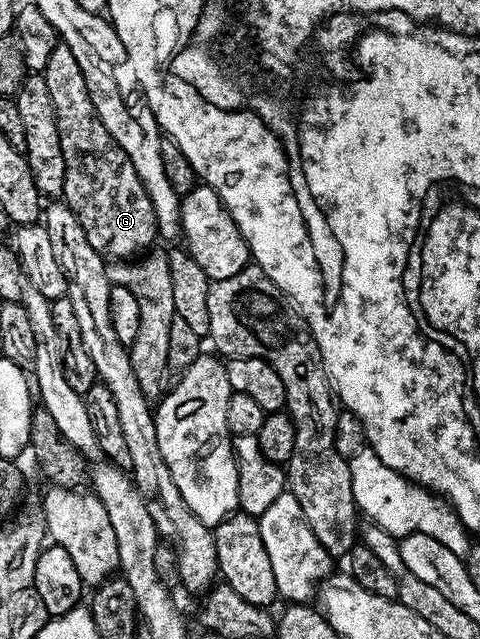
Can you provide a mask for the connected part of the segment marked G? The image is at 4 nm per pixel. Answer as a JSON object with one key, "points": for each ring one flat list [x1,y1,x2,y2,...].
{"points":[[55,42,52,57,48,57,44,74,48,81,48,93,52,93,52,105,56,109,60,149,64,149,64,189,61,198,72,209,72,213,76,213,84,229,84,237,88,237,88,245,92,245,92,249,96,249,99,255,114,261,126,261,131,257,141,256,151,246,149,243,159,238,158,222,156,213,152,209,152,201,136,169,132,169,128,153,124,153,124,149,116,145,108,129,104,129,100,117,96,117,92,97,88,97,88,85,84,81,84,73,80,73,76,56,72,54,72,49,68,49,66,43]]}

